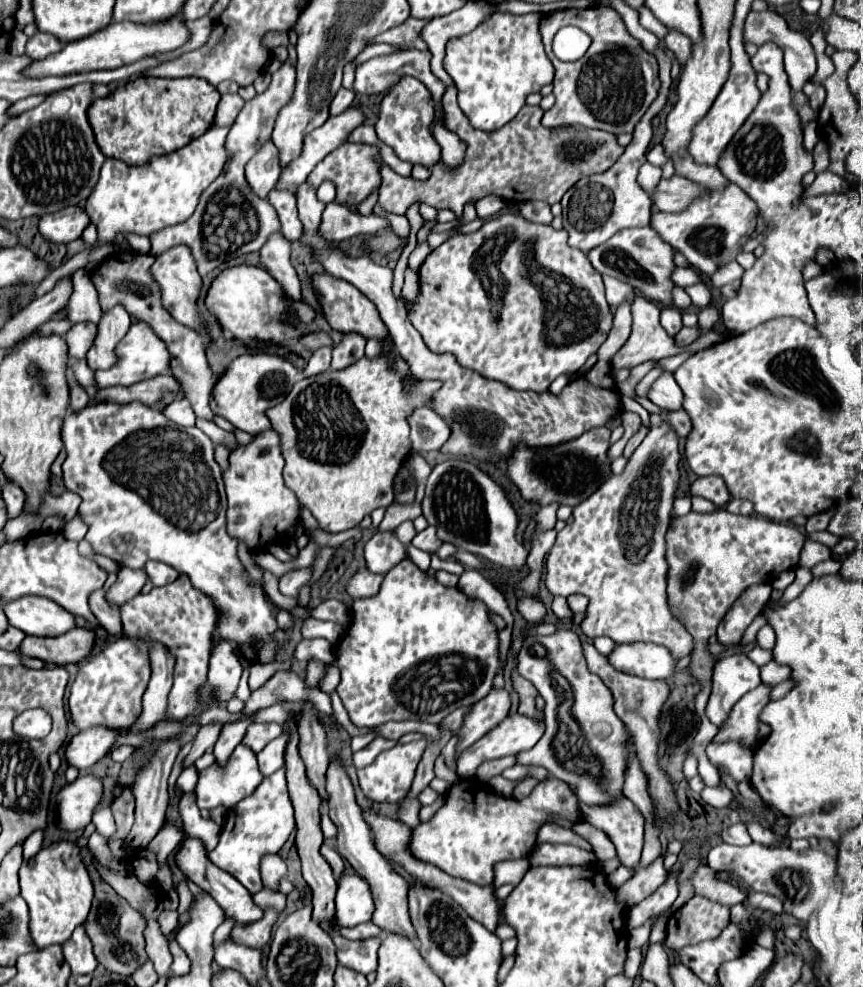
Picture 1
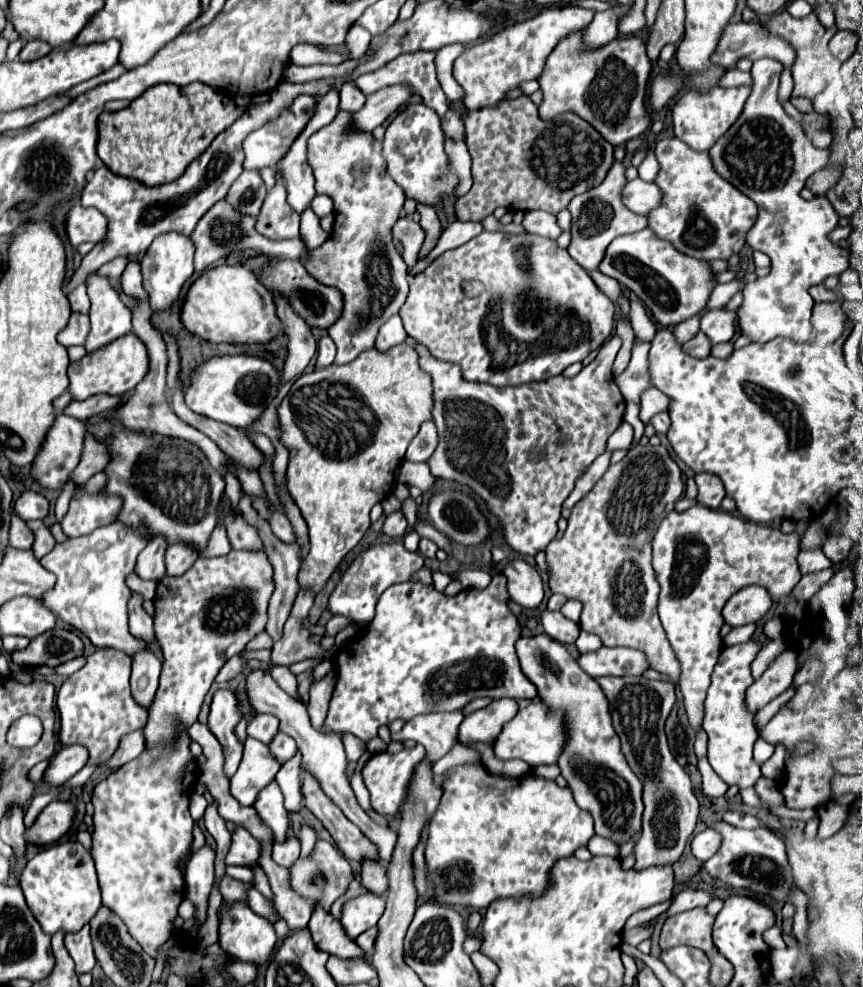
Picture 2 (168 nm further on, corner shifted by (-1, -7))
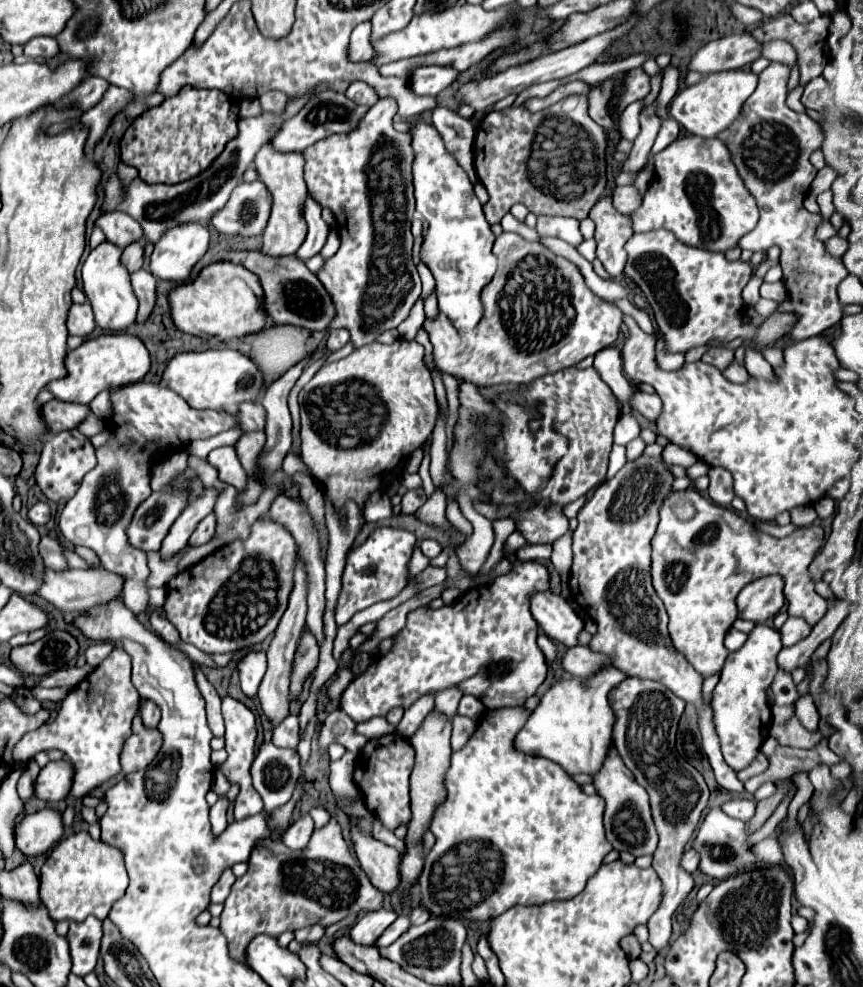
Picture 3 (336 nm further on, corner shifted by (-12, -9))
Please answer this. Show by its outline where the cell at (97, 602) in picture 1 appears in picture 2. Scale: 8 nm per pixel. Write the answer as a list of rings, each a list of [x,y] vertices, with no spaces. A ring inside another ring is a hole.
[[[138,652],[132,662],[132,696],[142,704],[146,710],[150,708],[154,694],[158,690],[158,678],[160,678],[162,662],[150,652]]]

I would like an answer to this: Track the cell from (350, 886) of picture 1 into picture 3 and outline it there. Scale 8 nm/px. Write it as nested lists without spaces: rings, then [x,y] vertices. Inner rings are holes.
[[[385,908],[365,912],[365,914],[355,922],[355,926],[351,928],[349,936],[351,936],[351,940],[357,942],[357,944],[371,946],[371,944],[375,944],[375,940],[383,934],[383,930],[385,930],[395,918],[397,918],[397,912],[385,910]]]

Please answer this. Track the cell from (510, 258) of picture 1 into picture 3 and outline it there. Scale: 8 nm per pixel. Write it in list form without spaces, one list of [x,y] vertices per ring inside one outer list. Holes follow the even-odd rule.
[[[503,232],[501,236],[497,236],[493,254],[499,260],[499,268],[493,280],[481,290],[485,314],[473,332],[459,332],[443,312],[437,312],[435,318],[425,318],[423,330],[429,334],[429,340],[433,344],[433,360],[437,368],[451,376],[465,378],[479,387],[521,385],[533,382],[535,378],[549,372],[553,374],[571,368],[585,356],[593,356],[599,350],[615,344],[625,314],[615,304],[609,304],[595,296],[587,288],[581,270],[573,262],[563,256],[555,256],[539,242],[529,242],[515,232]]]

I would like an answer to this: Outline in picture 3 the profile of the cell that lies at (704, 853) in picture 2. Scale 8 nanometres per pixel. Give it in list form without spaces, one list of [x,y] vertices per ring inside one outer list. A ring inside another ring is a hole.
[[[687,848],[687,850],[685,850],[683,868],[685,868],[685,870],[689,870],[691,874],[699,868],[699,852],[697,852],[697,850],[693,850],[693,848]]]

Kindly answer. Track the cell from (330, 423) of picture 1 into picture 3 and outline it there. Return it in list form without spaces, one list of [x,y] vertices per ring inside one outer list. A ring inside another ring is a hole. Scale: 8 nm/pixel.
[[[395,340],[393,344],[381,344],[381,342],[375,342],[373,346],[363,346],[361,350],[353,350],[347,358],[339,360],[339,362],[331,362],[331,364],[325,364],[307,384],[305,388],[299,392],[299,406],[301,406],[301,438],[303,438],[303,448],[301,448],[301,458],[307,466],[307,470],[311,472],[311,476],[323,486],[325,490],[325,496],[329,498],[331,506],[339,512],[341,520],[345,522],[345,504],[349,500],[353,500],[361,510],[365,508],[365,502],[367,498],[377,492],[377,490],[383,490],[385,482],[383,478],[397,478],[397,474],[403,472],[405,468],[405,460],[407,456],[417,450],[419,446],[423,446],[423,442],[431,436],[433,428],[435,428],[435,422],[437,422],[437,412],[439,412],[439,406],[437,406],[437,398],[435,398],[435,390],[433,390],[433,382],[431,382],[431,372],[427,370],[425,362],[423,362],[423,356],[425,356],[425,348],[415,342],[415,340]]]

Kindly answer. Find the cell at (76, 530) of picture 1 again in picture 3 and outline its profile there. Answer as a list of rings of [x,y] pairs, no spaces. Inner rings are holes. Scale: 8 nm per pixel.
[[[135,382],[133,386],[123,386],[121,390],[111,394],[113,400],[113,438],[97,448],[97,466],[85,474],[81,488],[67,502],[59,518],[59,530],[71,544],[81,544],[99,556],[105,570],[121,574],[125,578],[123,584],[123,600],[125,606],[135,614],[149,612],[149,566],[147,554],[141,550],[133,550],[127,542],[127,526],[133,518],[135,508],[151,496],[151,446],[159,444],[165,450],[181,450],[189,442],[197,438],[211,438],[223,430],[241,424],[245,432],[263,430],[265,428],[265,410],[257,402],[257,406],[241,406],[241,418],[233,418],[231,414],[221,414],[217,410],[195,410],[185,400],[179,398],[165,384],[151,382]]]

